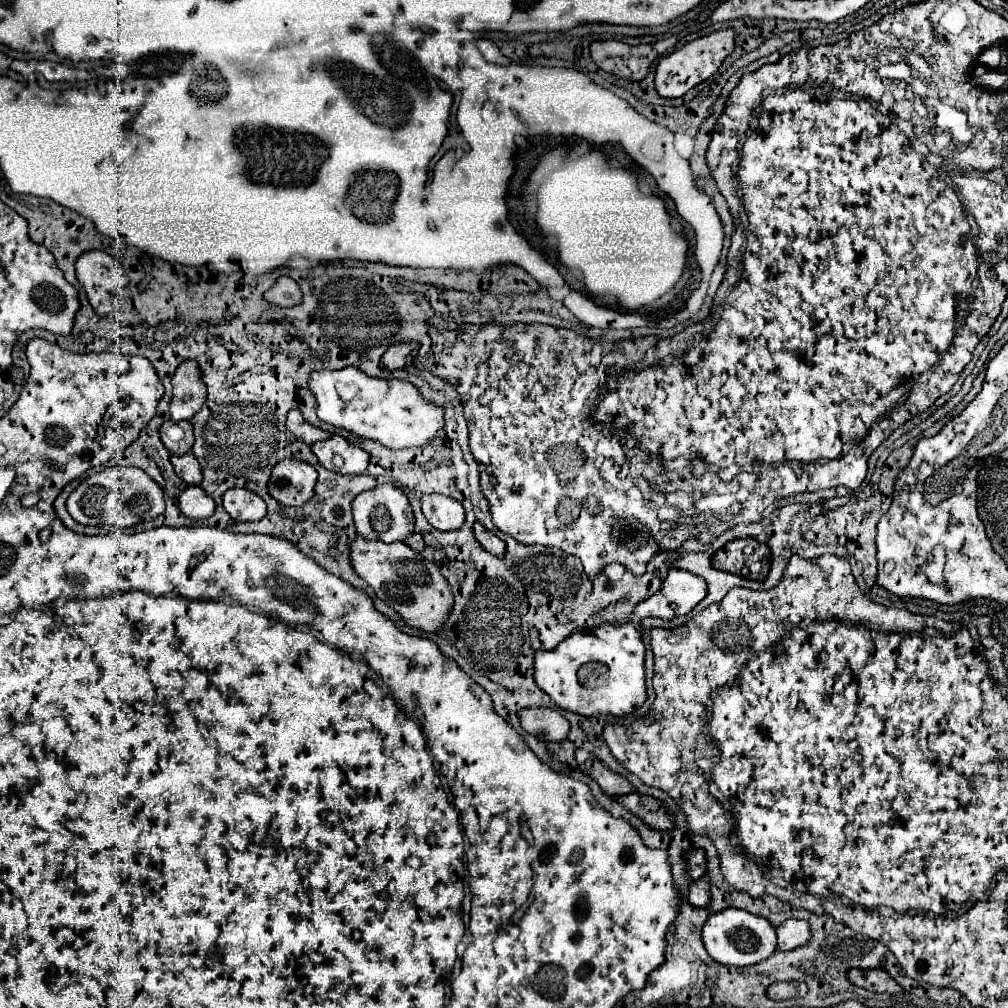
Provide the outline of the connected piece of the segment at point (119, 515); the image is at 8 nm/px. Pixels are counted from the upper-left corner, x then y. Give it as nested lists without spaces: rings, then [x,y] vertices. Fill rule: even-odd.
[[[105,467],[93,473],[67,499],[69,515],[83,525],[95,527],[133,527],[159,517],[165,511],[161,487],[137,467]]]

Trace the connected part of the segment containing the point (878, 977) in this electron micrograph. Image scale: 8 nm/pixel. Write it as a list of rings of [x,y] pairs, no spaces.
[[[853,969],[853,971],[847,971],[847,977],[851,979],[851,983],[867,991],[879,991],[879,993],[887,991],[891,995],[897,995],[903,991],[897,985],[897,981],[889,977],[889,973],[883,969]]]

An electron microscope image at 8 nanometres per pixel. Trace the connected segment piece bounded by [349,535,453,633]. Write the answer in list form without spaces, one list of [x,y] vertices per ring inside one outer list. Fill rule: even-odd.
[[[361,535],[355,537],[351,543],[351,567],[353,571],[373,587],[375,595],[385,601],[391,609],[395,609],[407,625],[439,633],[449,611],[453,605],[451,587],[447,585],[445,577],[439,573],[437,565],[423,559],[417,551],[413,551],[407,543],[383,543],[379,539],[363,539]]]

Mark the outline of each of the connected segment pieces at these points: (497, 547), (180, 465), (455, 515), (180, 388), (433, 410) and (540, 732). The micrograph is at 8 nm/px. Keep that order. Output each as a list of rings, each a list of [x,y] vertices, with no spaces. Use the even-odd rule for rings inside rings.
[[[475,523],[473,525],[473,533],[475,533],[475,539],[483,545],[483,549],[487,549],[489,553],[493,553],[493,555],[503,555],[505,553],[505,543],[497,537],[497,535],[493,535],[491,531],[487,531],[481,523]]]
[[[191,451],[185,455],[171,455],[171,463],[175,467],[177,477],[181,477],[187,485],[199,485],[201,483],[201,479],[203,479],[201,465]]]
[[[423,495],[421,509],[427,521],[439,531],[459,529],[465,523],[463,505],[445,495]]]
[[[183,361],[173,375],[173,399],[171,399],[171,419],[191,419],[205,403],[207,387],[203,383],[203,373],[195,361]]]
[[[355,367],[311,373],[311,391],[317,397],[321,421],[347,429],[363,439],[379,441],[389,449],[421,447],[443,429],[443,409],[427,403],[419,391],[399,379],[373,379]]]
[[[525,707],[519,711],[521,727],[543,741],[565,741],[569,733],[567,719],[549,707]]]

